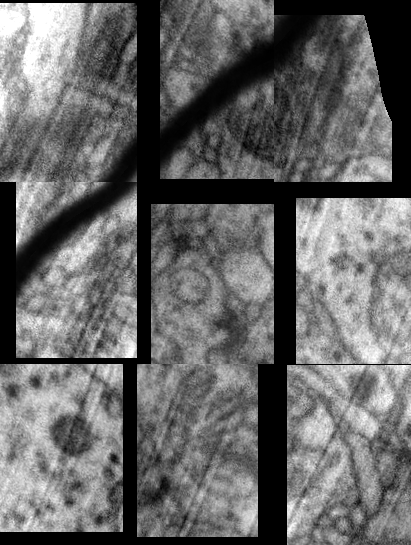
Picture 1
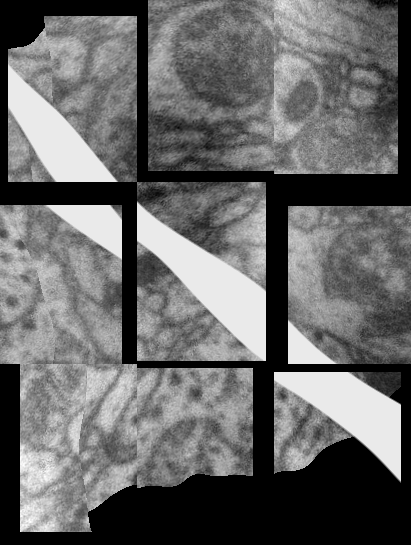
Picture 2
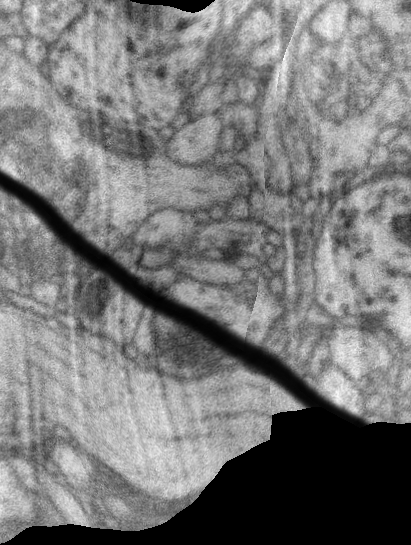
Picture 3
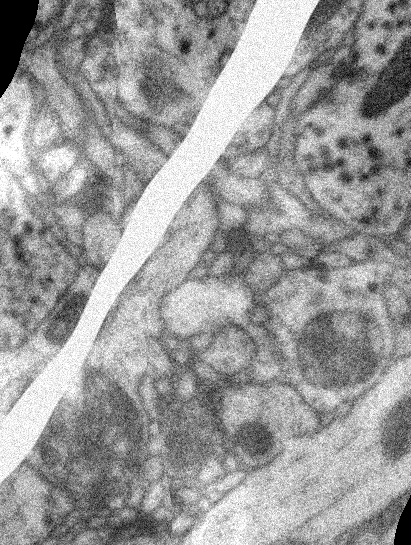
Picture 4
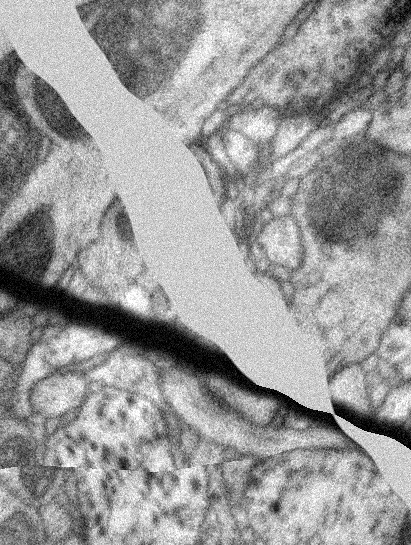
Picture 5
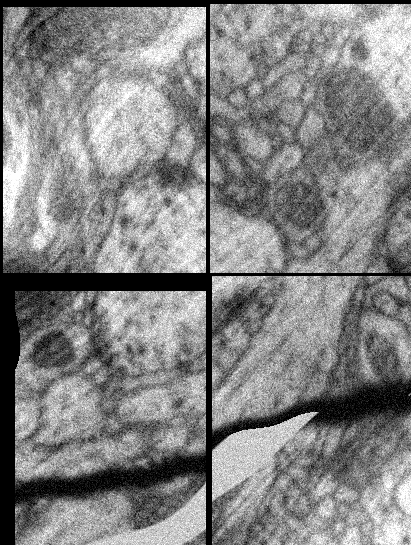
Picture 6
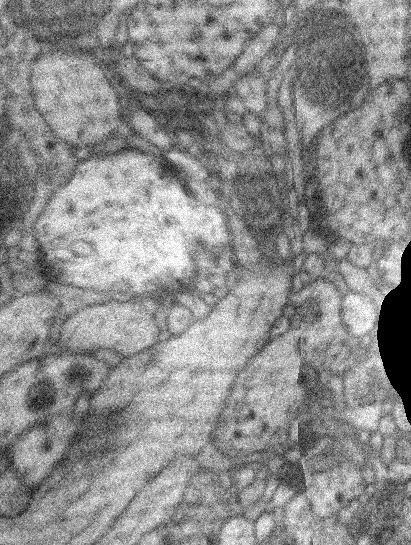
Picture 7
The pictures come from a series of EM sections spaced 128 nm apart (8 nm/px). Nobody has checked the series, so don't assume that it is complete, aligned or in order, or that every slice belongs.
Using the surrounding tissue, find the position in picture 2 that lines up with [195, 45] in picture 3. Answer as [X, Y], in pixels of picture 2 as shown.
[154, 417]

